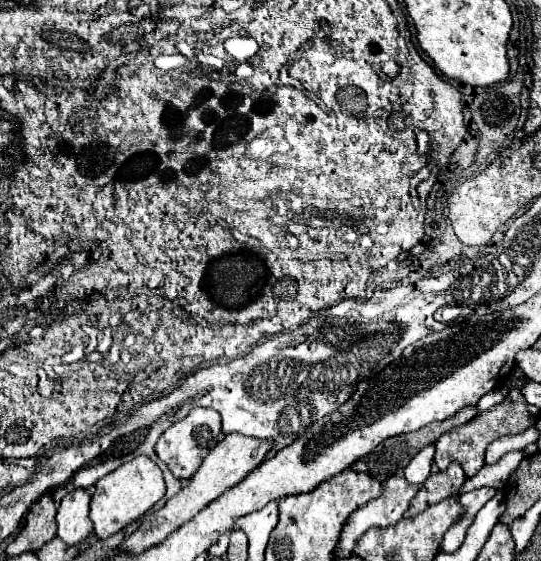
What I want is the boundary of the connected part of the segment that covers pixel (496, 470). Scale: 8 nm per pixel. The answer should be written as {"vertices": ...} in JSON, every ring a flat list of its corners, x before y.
{"vertices":[[513,451,513,453,507,453,505,457,501,457,501,461,493,463,493,465,485,465,475,477,465,481,461,491,457,491,451,497,457,499,461,493,471,491,475,487,483,487,483,485,489,485,489,487,495,487,495,489,503,489,507,479,509,479,509,475,519,467,523,457,525,457,523,451]]}

